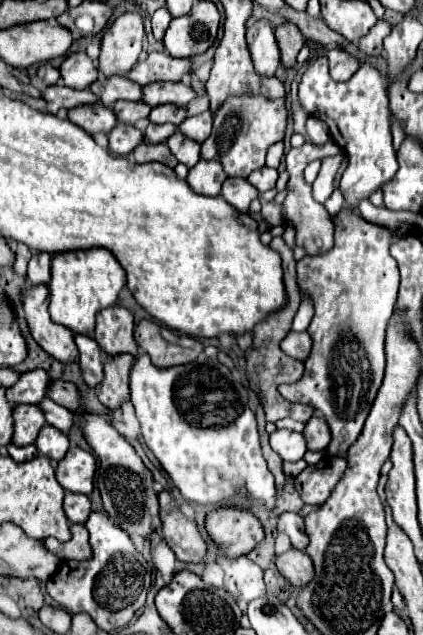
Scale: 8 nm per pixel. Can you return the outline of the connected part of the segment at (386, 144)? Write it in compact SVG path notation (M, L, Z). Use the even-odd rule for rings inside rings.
M317 57L299 83L299 103L309 117L325 121L333 141L349 159L347 171L341 177L341 191L347 207L357 209L357 203L369 197L385 181L397 173L397 159L391 145L391 109L387 97L387 77L371 63L361 63L359 71L349 81L333 81L329 75L327 57Z

